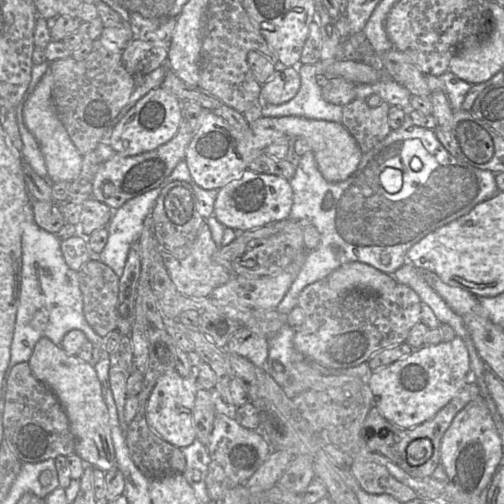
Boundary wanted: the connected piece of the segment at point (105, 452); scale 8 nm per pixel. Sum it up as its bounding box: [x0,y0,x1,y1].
[28,337,117,472]

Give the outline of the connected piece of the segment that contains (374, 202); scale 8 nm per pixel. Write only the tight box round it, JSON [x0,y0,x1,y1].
[276,114,499,315]

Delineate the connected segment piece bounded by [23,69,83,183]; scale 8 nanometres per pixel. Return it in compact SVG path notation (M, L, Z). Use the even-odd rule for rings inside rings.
M48 69L25 103L23 118L27 129L37 140L44 156L48 181L50 183L72 182L81 172L83 156L77 150L56 113L52 100L53 81L53 75Z

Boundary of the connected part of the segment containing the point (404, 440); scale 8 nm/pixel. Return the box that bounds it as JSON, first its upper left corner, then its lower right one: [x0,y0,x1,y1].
[360,382,479,478]

